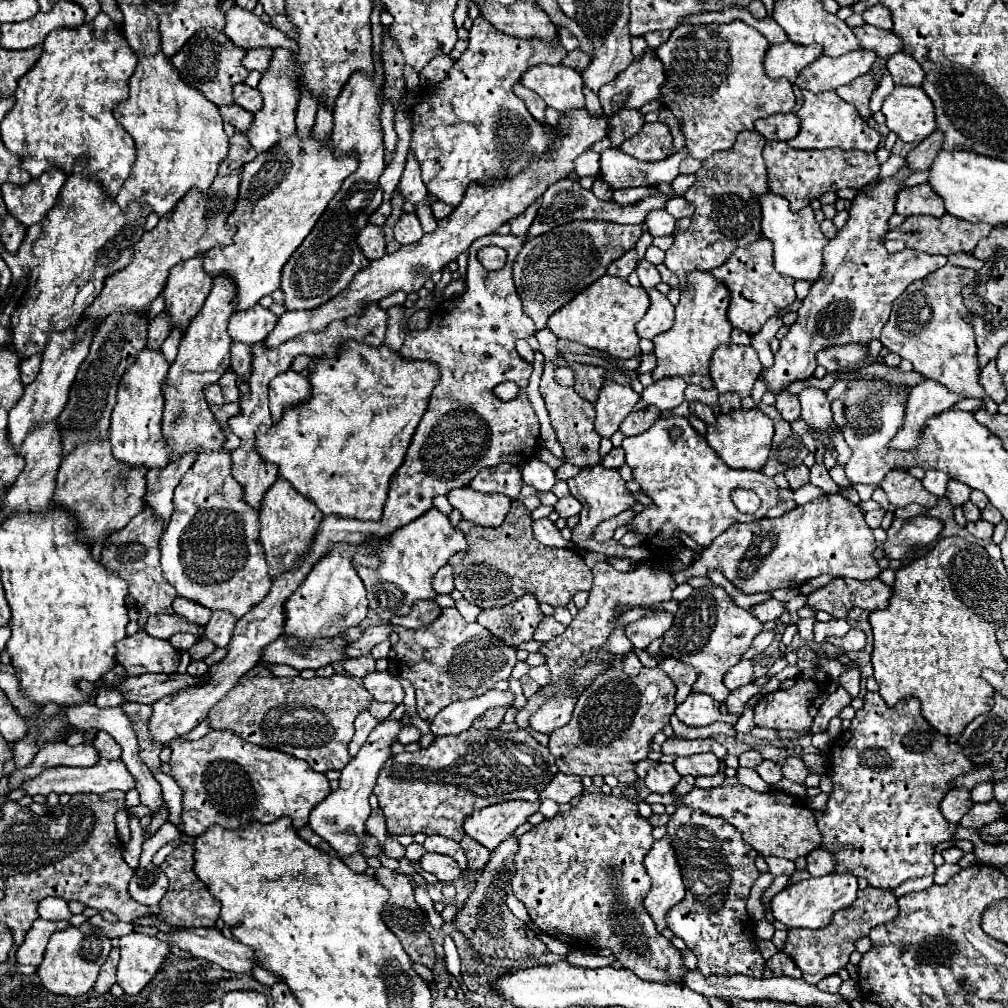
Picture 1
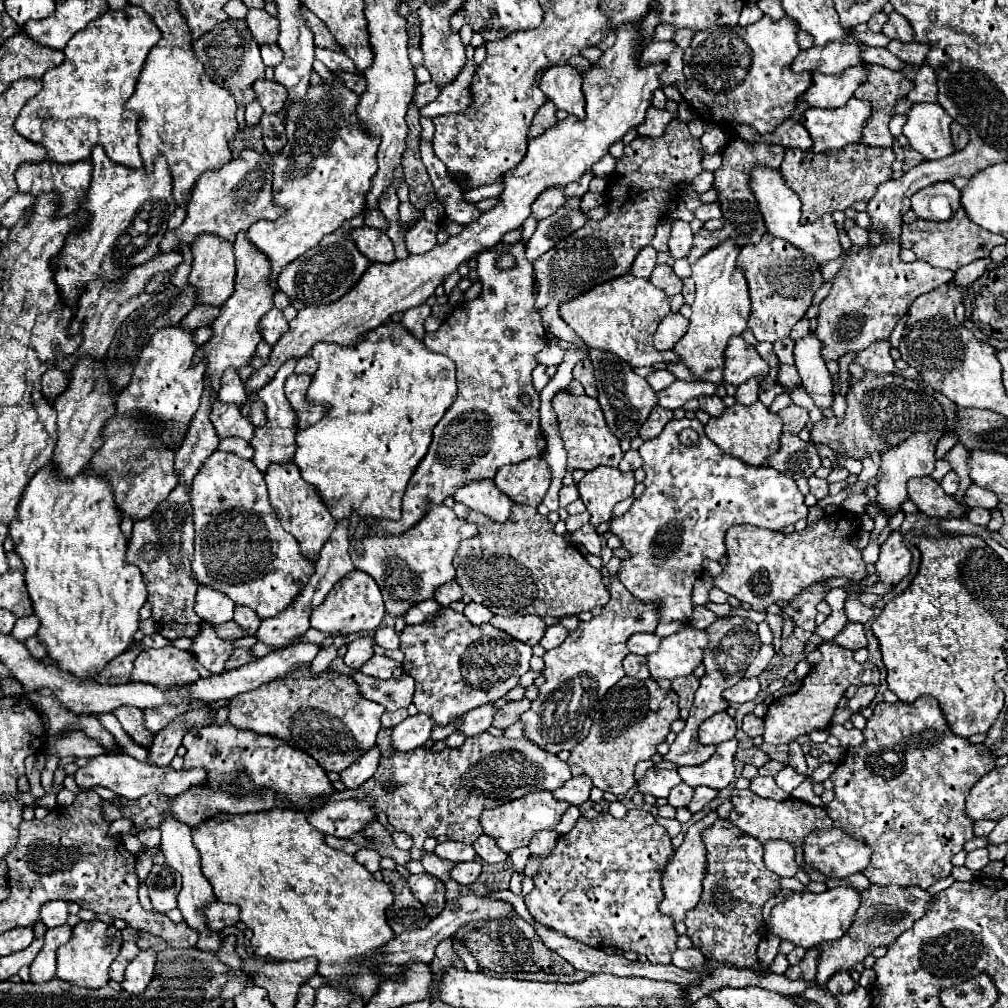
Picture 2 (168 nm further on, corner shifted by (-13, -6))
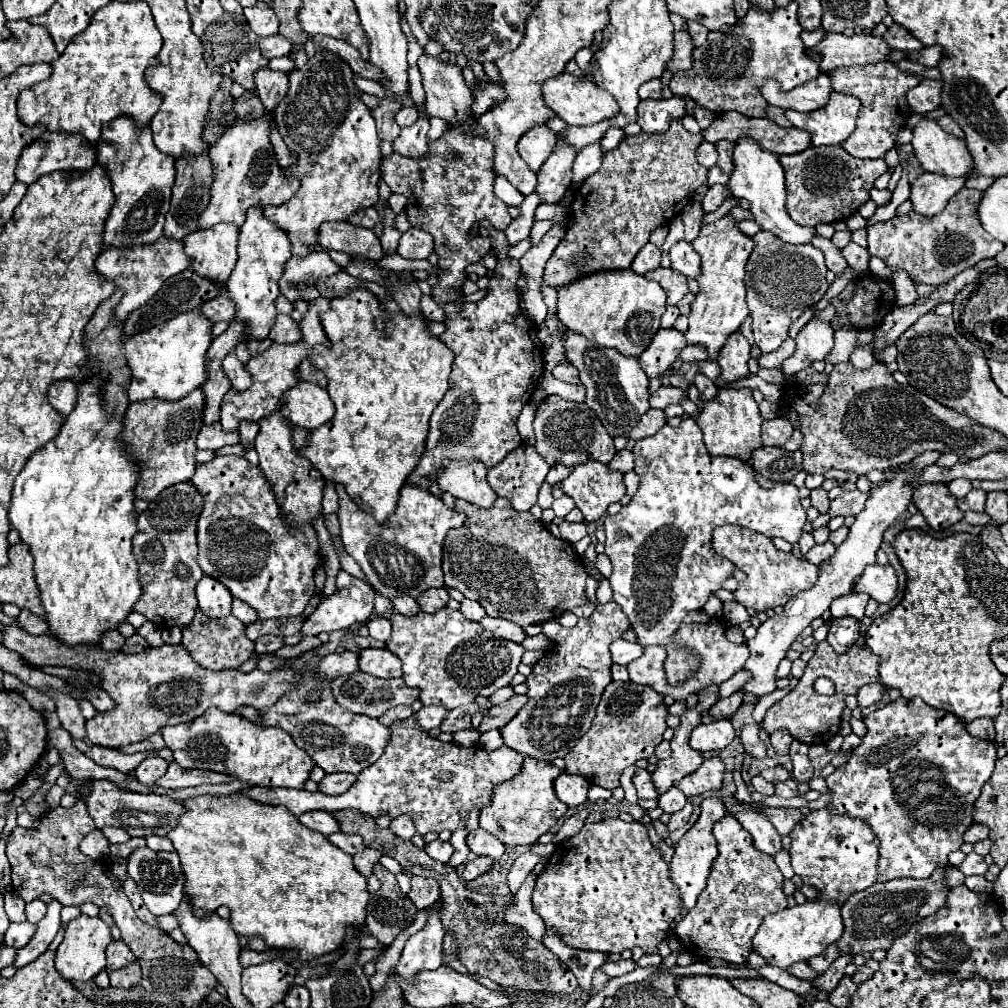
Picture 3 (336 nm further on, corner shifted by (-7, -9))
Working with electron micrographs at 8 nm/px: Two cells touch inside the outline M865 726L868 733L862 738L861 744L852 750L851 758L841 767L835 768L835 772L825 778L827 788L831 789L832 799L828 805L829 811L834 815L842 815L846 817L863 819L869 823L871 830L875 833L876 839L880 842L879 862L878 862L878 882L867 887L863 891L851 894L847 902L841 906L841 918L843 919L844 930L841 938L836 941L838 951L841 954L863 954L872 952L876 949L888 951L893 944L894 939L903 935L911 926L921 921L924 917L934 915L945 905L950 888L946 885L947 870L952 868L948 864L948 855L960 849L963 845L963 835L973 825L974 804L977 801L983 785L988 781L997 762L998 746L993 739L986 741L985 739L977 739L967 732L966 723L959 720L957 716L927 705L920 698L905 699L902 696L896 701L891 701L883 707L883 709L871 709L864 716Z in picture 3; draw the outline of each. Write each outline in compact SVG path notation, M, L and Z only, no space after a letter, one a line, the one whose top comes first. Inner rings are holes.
M902 696L896 701L891 701L883 709L871 709L864 716L865 726L868 733L862 738L861 744L852 750L851 758L841 767L835 768L835 772L825 778L827 788L831 789L832 799L828 805L829 811L834 815L863 819L869 823L871 830L875 833L876 839L880 842L878 862L878 882L887 882L901 878L926 878L934 874L939 867L948 865L948 855L960 849L963 845L963 835L973 825L974 804L977 801L983 785L988 781L997 762L998 746L993 739L977 739L967 732L966 723L959 720L957 716L927 705L920 698L905 699Z
M951 864L939 867L930 877L901 878L877 882L863 891L851 894L841 906L844 930L836 941L841 954L863 954L876 949L888 951L894 939L903 935L924 917L934 915L945 905L950 888L946 885L947 870Z

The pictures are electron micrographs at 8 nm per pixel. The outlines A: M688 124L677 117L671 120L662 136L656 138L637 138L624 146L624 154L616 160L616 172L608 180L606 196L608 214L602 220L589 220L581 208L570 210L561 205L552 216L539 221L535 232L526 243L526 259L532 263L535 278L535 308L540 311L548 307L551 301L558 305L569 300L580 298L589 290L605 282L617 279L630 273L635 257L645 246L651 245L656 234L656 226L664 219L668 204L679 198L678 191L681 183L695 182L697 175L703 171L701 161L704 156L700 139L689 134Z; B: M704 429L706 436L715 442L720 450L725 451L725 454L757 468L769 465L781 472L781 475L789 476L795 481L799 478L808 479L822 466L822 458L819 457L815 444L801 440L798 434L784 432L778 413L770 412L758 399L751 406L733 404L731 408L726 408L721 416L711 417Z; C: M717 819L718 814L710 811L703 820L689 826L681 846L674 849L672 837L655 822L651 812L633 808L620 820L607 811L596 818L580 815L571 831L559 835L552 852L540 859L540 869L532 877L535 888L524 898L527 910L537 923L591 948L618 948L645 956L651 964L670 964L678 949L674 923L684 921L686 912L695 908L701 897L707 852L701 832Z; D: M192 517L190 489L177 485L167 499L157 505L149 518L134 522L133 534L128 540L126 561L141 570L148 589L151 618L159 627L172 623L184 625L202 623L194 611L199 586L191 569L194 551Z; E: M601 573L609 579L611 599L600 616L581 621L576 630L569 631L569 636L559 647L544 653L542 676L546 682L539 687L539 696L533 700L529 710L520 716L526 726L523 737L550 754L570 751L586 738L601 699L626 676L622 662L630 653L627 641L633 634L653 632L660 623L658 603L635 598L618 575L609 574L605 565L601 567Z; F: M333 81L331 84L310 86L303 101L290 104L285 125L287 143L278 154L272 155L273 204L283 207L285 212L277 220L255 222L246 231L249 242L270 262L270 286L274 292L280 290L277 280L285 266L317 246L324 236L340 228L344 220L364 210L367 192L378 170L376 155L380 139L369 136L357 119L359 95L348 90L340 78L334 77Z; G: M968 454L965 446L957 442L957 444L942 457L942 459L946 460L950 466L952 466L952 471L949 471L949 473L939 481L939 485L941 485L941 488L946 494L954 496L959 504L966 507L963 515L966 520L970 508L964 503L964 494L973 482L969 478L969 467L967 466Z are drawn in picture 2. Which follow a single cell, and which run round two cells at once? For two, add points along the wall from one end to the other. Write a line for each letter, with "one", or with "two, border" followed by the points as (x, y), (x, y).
A: two, border (589, 220), (560, 240), (531, 262)
B: two, border (784, 432), (779, 438), (777, 450), (765, 461), (766, 464)
C: two, border (674, 849), (662, 870), (663, 896), (657, 906), (674, 922)
D: one
E: one
F: one
G: two, border (952, 471), (959, 477), (959, 484), (954, 495)

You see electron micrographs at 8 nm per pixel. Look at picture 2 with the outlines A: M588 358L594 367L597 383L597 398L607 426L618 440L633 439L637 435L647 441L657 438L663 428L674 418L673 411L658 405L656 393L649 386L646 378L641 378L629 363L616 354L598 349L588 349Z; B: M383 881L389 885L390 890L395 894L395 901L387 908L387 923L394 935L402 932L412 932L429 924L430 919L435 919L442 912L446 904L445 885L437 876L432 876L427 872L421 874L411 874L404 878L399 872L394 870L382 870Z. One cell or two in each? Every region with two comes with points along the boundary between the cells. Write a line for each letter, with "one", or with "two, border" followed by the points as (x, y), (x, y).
A: two, border (657, 405), (648, 413), (638, 429), (638, 434)
B: two, border (406, 879), (408, 888), (430, 918)

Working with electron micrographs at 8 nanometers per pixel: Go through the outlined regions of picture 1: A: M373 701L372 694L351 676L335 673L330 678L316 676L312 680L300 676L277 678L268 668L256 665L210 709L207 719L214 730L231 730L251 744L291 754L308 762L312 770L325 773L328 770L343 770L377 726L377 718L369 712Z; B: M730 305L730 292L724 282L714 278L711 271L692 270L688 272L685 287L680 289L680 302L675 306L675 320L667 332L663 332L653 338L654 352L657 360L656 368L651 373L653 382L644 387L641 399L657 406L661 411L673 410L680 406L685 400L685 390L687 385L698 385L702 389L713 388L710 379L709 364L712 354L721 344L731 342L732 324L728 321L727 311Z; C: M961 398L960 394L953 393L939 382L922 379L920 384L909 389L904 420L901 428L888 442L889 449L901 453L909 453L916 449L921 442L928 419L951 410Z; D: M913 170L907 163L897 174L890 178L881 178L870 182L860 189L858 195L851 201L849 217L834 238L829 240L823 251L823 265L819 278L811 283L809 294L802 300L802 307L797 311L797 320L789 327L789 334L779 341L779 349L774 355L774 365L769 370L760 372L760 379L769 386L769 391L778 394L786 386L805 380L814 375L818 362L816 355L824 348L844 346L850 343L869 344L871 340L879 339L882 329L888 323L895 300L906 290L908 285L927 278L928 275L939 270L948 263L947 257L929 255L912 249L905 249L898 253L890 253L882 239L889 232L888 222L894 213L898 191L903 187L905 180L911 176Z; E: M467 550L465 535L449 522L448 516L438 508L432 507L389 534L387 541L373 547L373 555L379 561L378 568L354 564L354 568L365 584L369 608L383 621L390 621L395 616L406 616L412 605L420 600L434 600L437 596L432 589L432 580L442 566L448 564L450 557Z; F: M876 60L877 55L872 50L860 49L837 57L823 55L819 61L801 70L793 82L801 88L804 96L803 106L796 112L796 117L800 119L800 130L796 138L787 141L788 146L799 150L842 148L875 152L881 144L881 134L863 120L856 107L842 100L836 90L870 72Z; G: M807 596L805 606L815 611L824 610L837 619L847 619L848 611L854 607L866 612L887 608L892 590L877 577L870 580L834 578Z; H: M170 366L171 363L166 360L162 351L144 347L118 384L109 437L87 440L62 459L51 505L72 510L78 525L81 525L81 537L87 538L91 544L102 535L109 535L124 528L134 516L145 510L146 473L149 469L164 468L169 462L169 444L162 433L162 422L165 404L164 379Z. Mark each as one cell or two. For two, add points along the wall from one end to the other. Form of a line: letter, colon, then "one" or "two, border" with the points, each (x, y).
A: two, border (368, 709), (362, 711), (355, 718), (354, 733), (347, 743), (347, 751), (351, 757)
B: two, border (653, 381), (662, 377), (679, 375), (687, 384)
C: one
D: one
E: one
F: two, border (803, 91), (806, 89), (813, 93), (829, 90), (835, 91)
G: one
H: two, border (109, 437), (111, 452), (118, 459), (130, 465), (141, 464), (148, 469)

